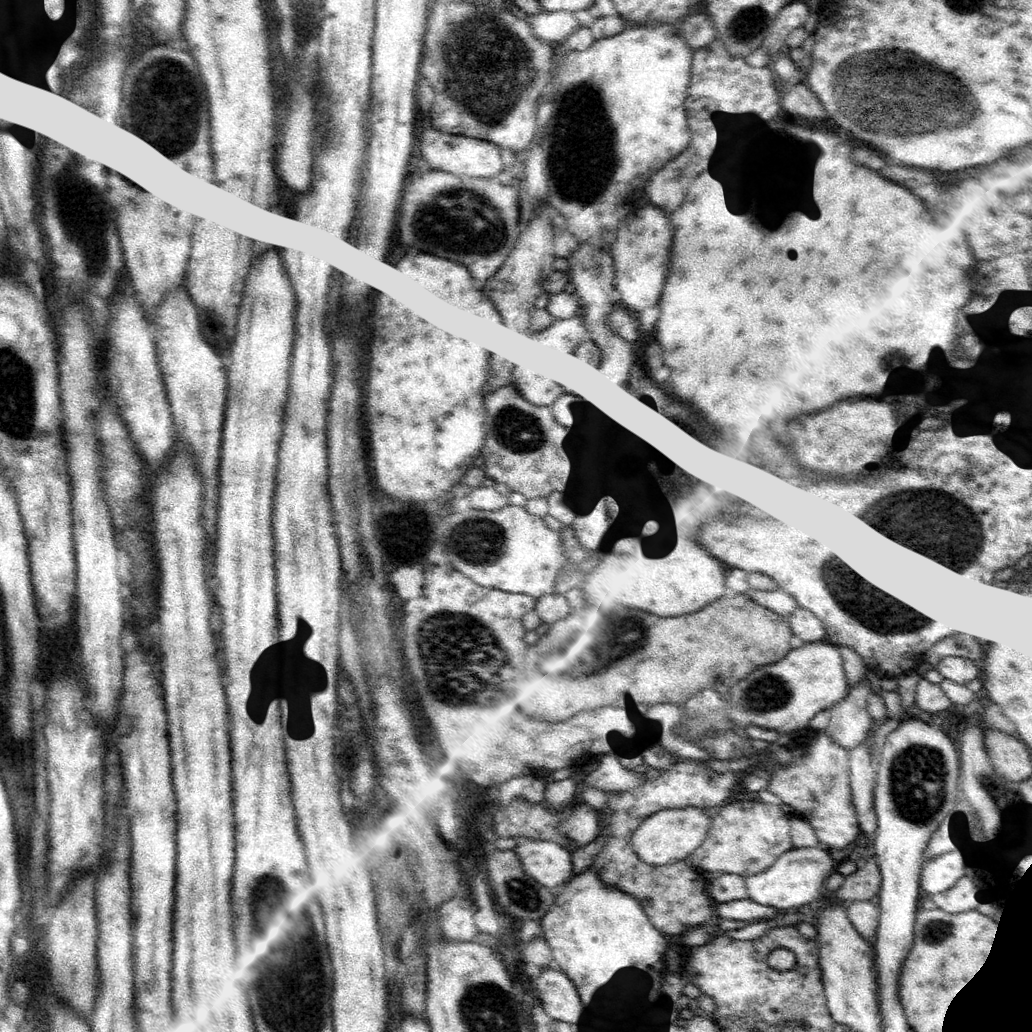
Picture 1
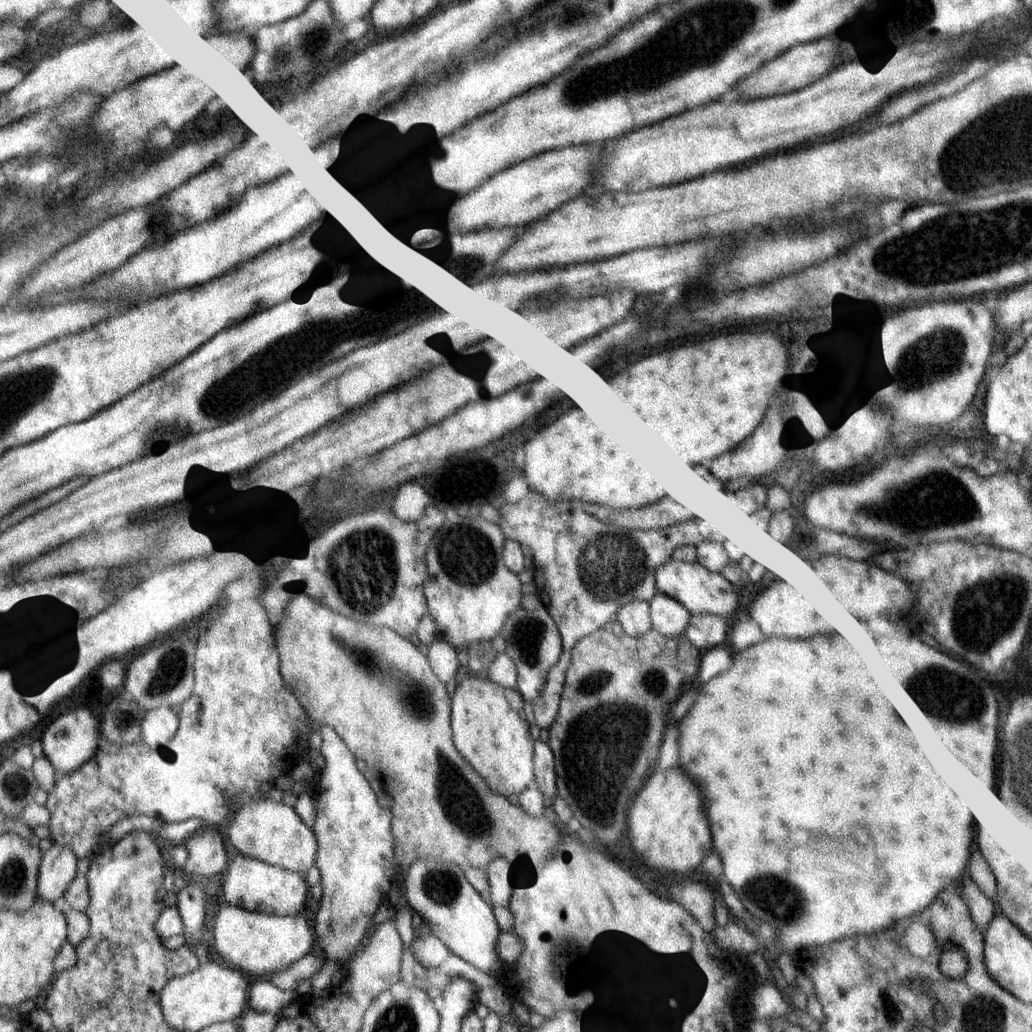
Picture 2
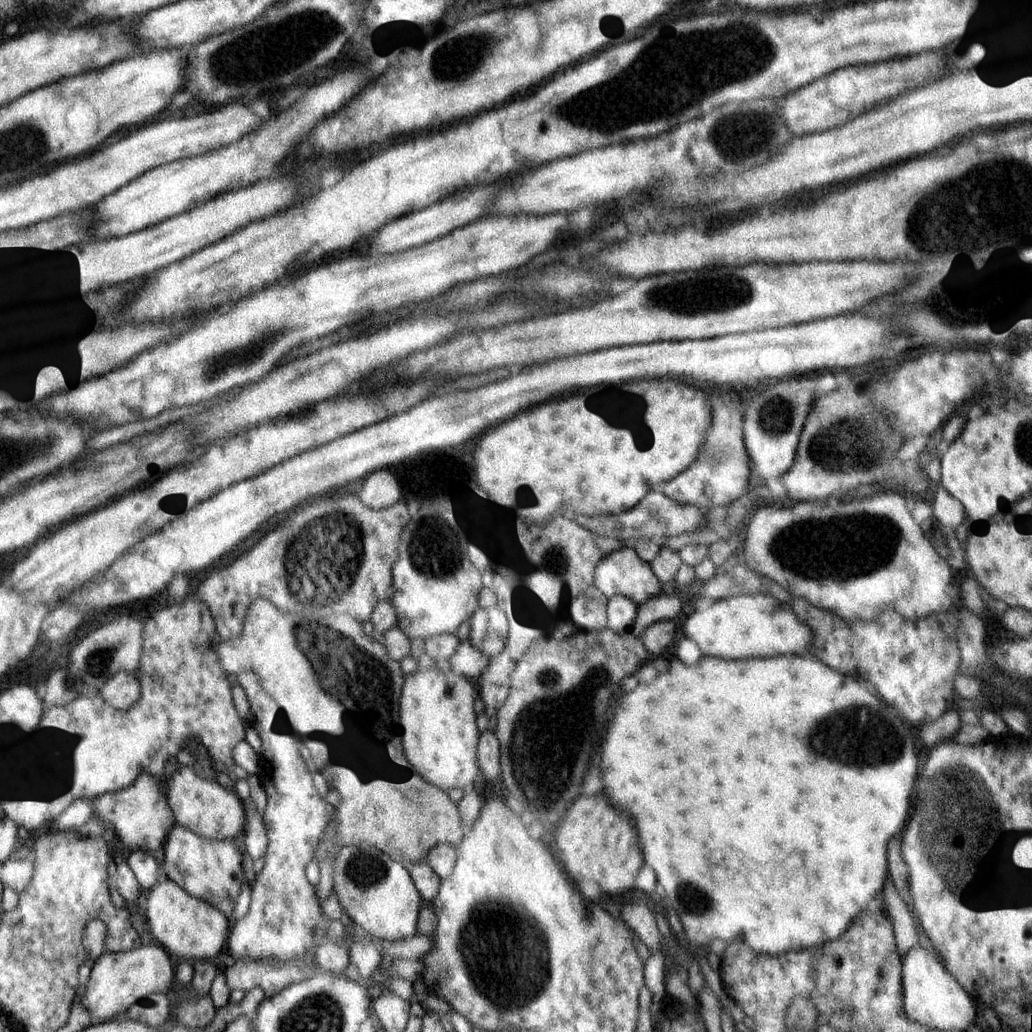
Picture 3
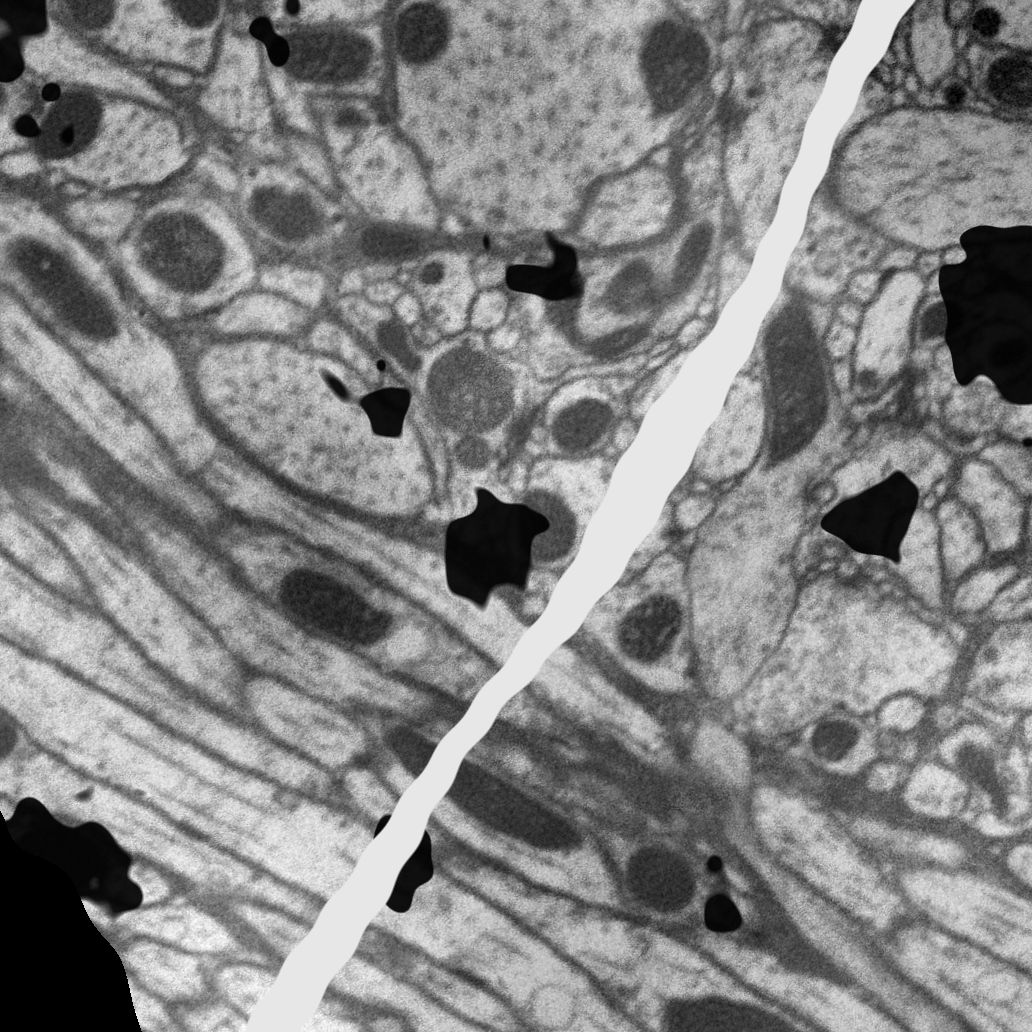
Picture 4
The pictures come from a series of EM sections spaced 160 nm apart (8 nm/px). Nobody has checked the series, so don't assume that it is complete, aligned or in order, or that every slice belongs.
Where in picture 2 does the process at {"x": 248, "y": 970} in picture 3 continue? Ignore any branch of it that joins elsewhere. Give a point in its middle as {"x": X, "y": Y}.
{"x": 265, "y": 998}

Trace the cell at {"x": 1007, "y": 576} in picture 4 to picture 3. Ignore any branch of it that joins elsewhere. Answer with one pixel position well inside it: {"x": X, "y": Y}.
{"x": 140, "y": 816}

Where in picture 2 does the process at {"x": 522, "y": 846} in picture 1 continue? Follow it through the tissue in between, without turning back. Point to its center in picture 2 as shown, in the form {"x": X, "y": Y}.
{"x": 160, "y": 726}

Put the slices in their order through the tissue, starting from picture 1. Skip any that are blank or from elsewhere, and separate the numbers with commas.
1, 3, 2, 4

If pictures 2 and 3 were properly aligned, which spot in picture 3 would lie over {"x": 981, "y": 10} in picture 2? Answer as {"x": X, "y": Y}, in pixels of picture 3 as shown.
{"x": 952, "y": 72}

